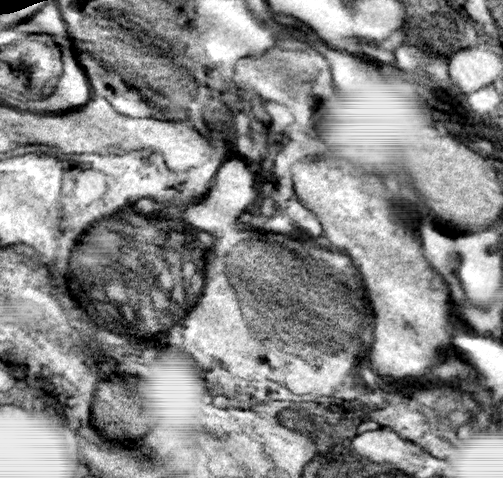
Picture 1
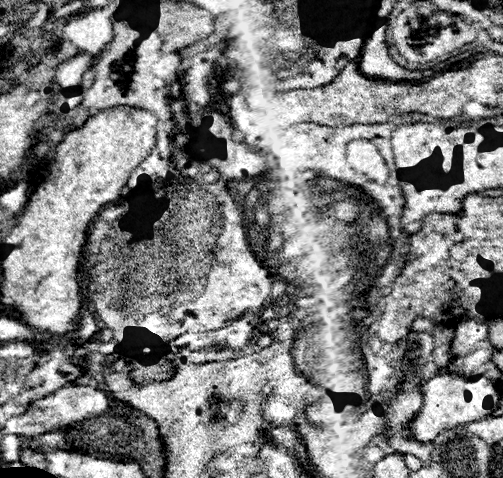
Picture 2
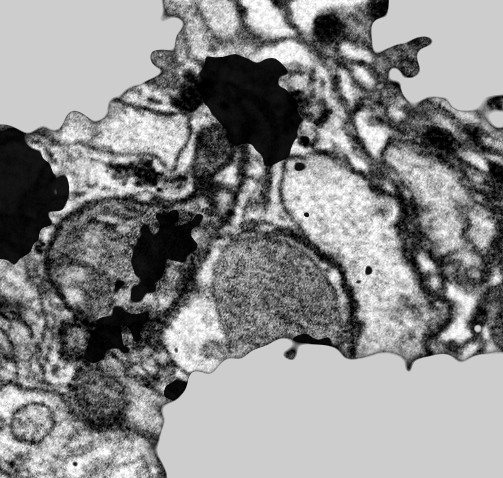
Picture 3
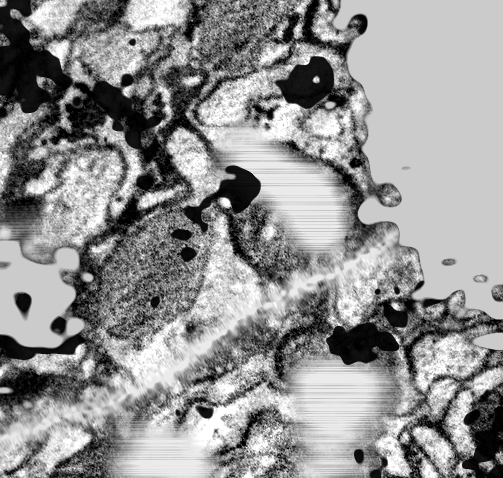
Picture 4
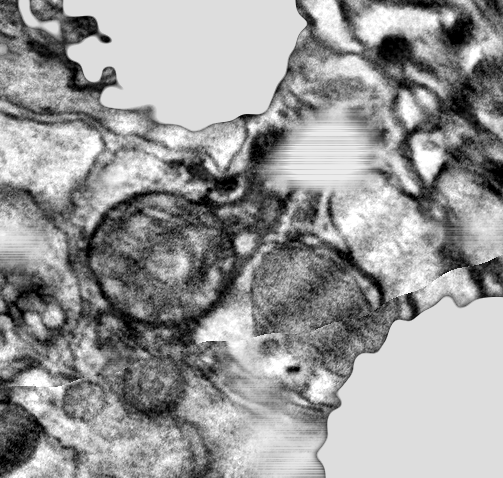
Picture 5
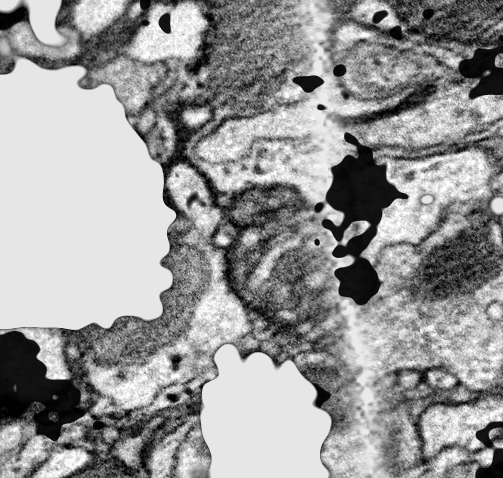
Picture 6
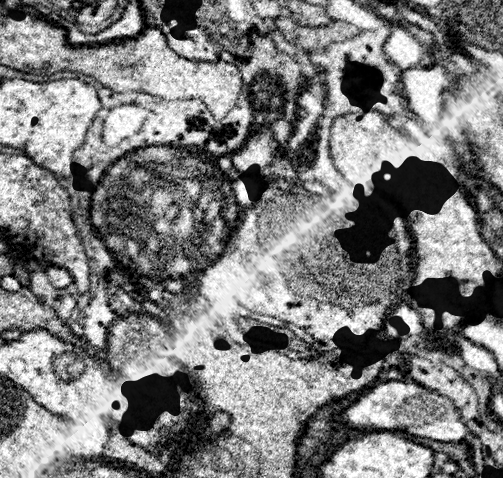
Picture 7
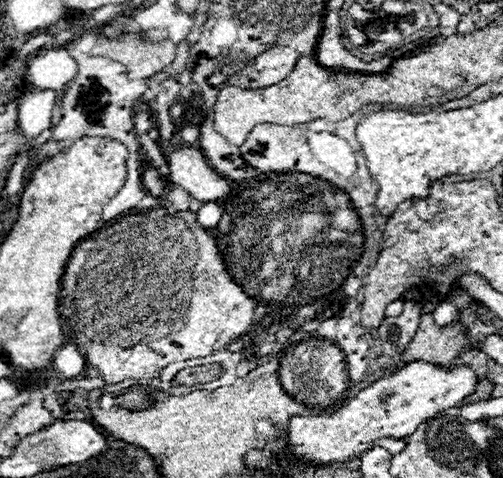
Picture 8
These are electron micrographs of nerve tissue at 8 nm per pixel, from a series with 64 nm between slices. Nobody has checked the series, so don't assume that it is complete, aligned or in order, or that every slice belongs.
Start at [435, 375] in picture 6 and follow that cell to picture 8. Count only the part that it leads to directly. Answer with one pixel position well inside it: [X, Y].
[444, 315]

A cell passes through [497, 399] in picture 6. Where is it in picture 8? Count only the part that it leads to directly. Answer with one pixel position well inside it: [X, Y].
[418, 390]

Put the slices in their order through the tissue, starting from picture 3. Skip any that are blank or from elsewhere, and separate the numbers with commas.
3, 5, 7, 8, 2, 1, 4, 6

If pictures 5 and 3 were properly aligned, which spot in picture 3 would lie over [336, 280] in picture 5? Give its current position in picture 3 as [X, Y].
[295, 266]

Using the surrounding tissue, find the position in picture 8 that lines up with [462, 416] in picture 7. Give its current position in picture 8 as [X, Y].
[5, 452]

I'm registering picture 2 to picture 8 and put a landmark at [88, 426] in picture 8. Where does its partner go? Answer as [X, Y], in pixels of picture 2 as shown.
[98, 391]

